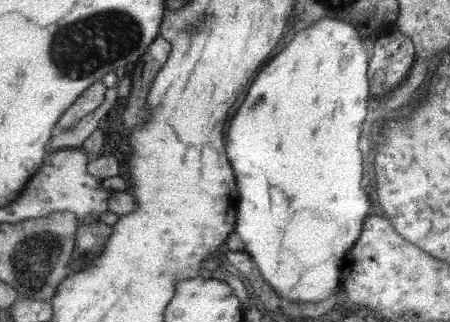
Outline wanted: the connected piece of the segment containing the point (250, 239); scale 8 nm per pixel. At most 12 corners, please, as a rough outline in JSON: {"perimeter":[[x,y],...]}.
{"perimeter":[[320,18],[230,122],[236,232],[322,302],[363,232],[368,54]]}

